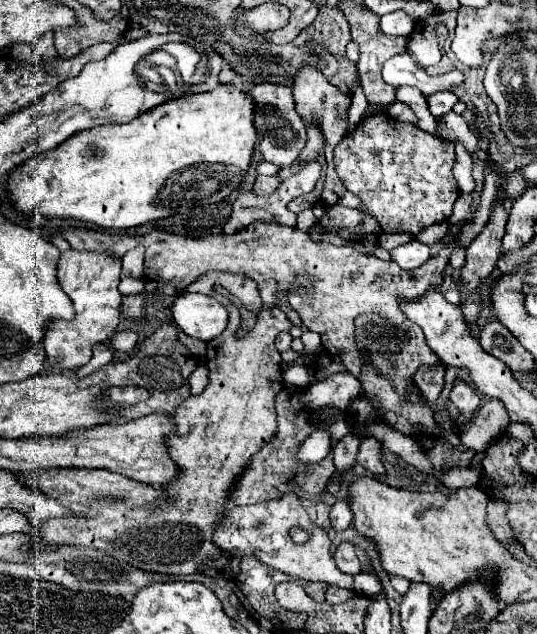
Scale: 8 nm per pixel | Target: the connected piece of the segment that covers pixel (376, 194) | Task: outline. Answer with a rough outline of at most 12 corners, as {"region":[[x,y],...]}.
{"region":[[377,114],[335,148],[383,232],[449,220],[455,146]]}

